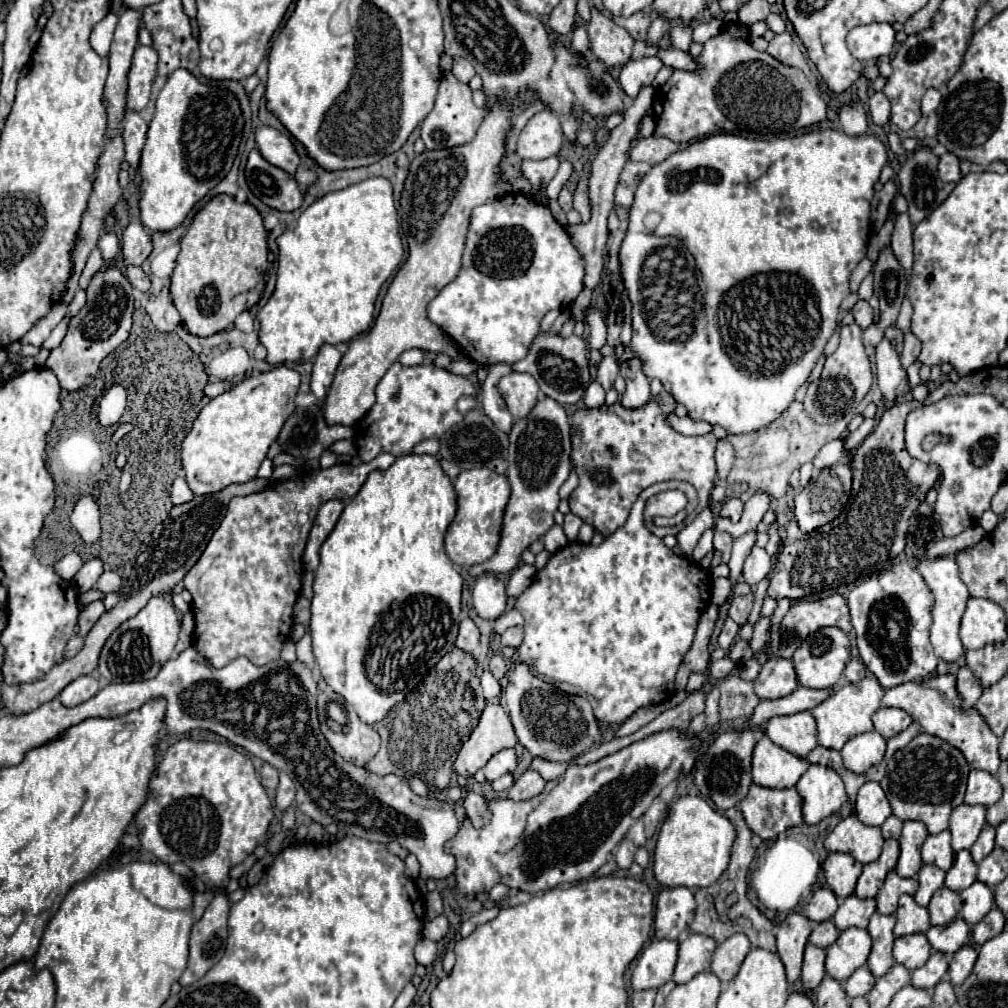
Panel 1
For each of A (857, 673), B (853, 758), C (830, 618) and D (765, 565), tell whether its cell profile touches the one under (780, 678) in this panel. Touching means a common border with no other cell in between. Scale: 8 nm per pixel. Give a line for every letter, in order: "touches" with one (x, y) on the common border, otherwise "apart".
A: apart
B: apart
C: touches (781, 658)
D: apart

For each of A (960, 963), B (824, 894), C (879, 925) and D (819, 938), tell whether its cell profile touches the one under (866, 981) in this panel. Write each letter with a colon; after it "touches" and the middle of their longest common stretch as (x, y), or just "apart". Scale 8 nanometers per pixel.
A: apart
B: apart
C: touches (871, 971)
D: apart

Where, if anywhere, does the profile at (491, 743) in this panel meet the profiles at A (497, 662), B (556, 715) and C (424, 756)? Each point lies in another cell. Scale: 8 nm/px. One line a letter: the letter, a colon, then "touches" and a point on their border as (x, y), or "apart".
A: apart
B: touches (511, 723)
C: touches (467, 737)

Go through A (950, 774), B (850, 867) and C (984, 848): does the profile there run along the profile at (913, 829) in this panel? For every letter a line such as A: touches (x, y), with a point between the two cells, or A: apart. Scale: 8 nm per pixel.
A: touches (921, 822)
B: apart
C: apart

